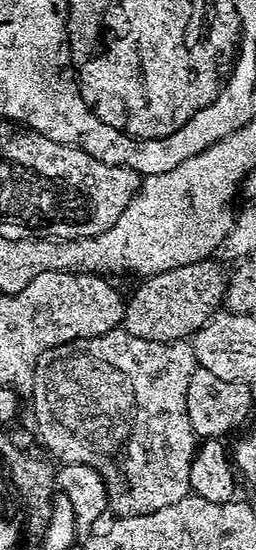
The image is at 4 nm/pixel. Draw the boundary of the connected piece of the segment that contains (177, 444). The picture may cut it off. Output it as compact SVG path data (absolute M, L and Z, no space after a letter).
M116 328L105 332L101 336L92 338L78 338L46 350L37 360L35 371L31 377L29 395L35 405L35 426L39 429L39 438L47 445L46 453L52 459L60 458L60 463L85 464L93 468L105 482L107 493L107 509L115 518L128 518L129 516L145 516L149 512L157 512L161 508L169 508L169 504L177 504L177 500L188 497L191 490L191 477L189 468L197 449L197 435L189 424L187 415L187 392L189 390L189 376L197 368L195 351L190 341L158 342L157 340L141 340L137 336L129 336L129 332Z

